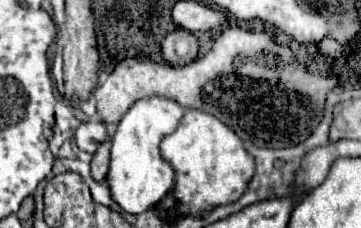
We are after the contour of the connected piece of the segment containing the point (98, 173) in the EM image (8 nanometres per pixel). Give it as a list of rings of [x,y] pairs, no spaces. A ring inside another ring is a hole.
[[[105,143],[101,145],[95,153],[93,153],[93,161],[91,161],[91,177],[95,181],[103,181],[107,177],[107,171],[109,171],[109,149],[111,149],[111,143]]]

